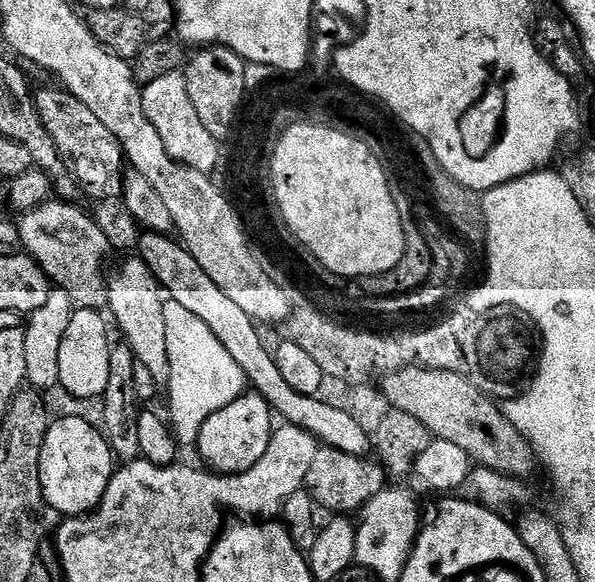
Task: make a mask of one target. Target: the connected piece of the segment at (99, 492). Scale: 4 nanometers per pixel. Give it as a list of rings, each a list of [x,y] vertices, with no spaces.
[[[59,419],[47,428],[45,445],[39,458],[39,480],[46,506],[60,511],[63,517],[88,514],[99,506],[105,497],[111,475],[103,471],[104,448],[95,444],[97,431],[83,419]]]

